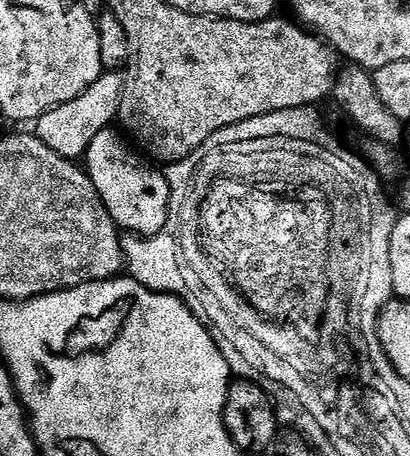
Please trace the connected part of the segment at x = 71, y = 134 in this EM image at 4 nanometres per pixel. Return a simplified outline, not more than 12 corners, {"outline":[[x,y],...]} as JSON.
{"outline":[[105,72],[35,119],[58,156],[80,160],[120,117],[124,74]]}

